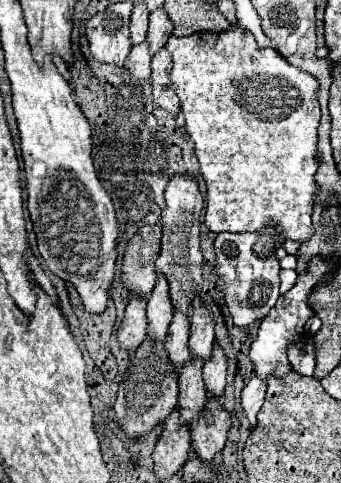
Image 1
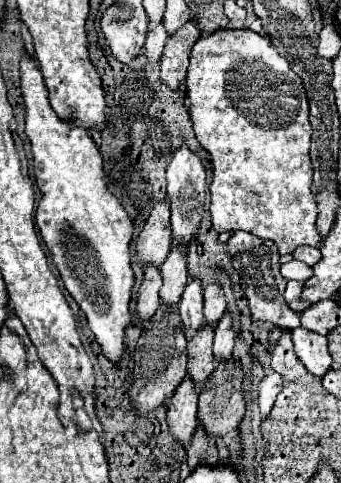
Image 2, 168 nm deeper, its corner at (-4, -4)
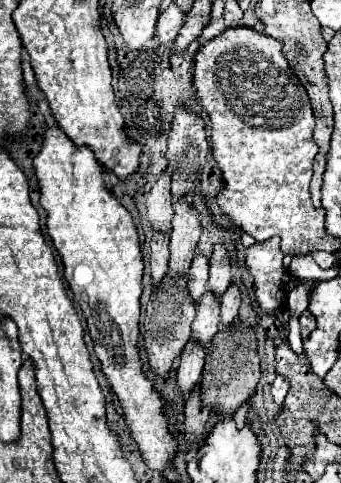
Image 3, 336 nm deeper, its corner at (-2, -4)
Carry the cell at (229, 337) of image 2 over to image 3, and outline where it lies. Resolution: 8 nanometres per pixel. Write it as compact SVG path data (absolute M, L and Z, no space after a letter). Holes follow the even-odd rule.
M232 283L226 293L220 297L220 303L222 303L222 313L220 313L220 319L222 319L222 327L226 323L232 323L236 317L238 317L238 307L240 307L240 289L236 283Z

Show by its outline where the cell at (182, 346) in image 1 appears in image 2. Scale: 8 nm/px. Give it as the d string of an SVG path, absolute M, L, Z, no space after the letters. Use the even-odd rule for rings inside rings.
M194 279L186 285L182 299L178 303L180 317L182 317L182 335L186 339L192 339L200 325L202 325L202 289L200 289L200 279Z

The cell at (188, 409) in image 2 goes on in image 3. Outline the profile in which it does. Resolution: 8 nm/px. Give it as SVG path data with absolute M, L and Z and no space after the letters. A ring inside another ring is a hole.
M190 339L180 355L180 365L178 365L178 375L176 375L178 387L182 393L190 393L198 385L204 359L206 359L206 349L194 339Z

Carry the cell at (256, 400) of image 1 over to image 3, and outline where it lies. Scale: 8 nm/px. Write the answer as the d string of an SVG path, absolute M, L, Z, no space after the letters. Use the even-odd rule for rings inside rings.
M278 375L278 377L274 379L274 383L272 383L272 397L274 397L274 401L276 401L278 405L284 403L284 397L286 397L288 389L290 389L288 379L282 377L282 375Z

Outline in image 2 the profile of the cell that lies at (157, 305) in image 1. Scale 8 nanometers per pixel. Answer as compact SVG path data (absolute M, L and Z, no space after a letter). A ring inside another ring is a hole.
M174 247L160 267L162 275L162 287L160 287L160 301L162 307L174 307L180 301L180 295L188 283L188 269L186 269L186 257L180 247Z

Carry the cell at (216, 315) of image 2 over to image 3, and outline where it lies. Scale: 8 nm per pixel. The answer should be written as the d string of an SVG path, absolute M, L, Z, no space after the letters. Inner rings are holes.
M216 243L212 257L210 257L210 279L208 279L208 287L214 291L214 295L222 295L230 281L232 281L232 273L230 273L230 251L222 245Z

